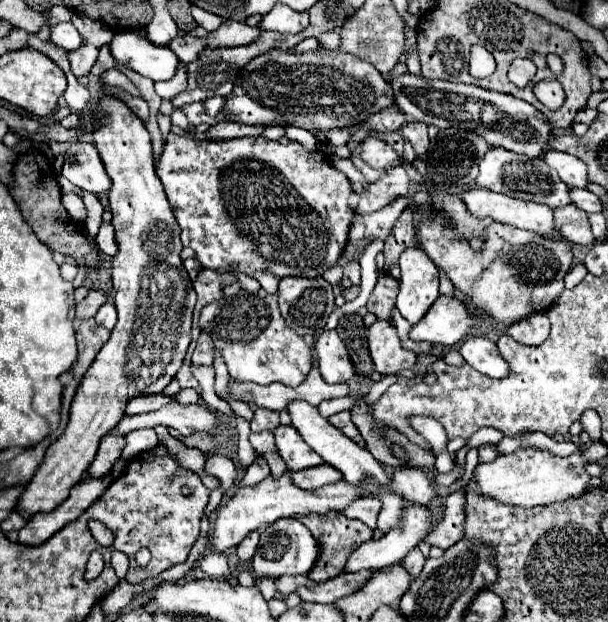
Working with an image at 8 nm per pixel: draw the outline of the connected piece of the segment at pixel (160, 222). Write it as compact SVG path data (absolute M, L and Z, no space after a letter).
M104 97L100 105L94 111L94 121L96 129L92 131L96 149L100 153L100 159L106 167L106 173L112 181L108 199L112 207L112 225L116 229L116 243L118 243L118 253L112 257L112 283L114 283L114 303L118 309L118 323L112 329L112 335L108 343L100 349L96 355L92 367L86 371L72 407L70 407L70 421L66 431L60 435L56 443L52 443L46 451L44 461L40 463L38 471L30 479L30 483L24 487L18 503L16 503L16 513L20 513L26 521L36 515L36 513L48 513L54 507L58 507L66 497L68 491L82 481L84 473L88 471L90 463L94 461L94 455L98 451L100 439L116 427L116 423L124 417L126 403L132 397L142 397L150 393L162 393L164 387L174 379L178 373L186 349L192 339L192 311L196 303L196 293L192 287L192 279L188 277L180 251L182 251L182 241L180 241L180 227L174 219L174 213L170 209L170 203L164 195L162 183L154 171L154 159L152 159L152 147L150 147L150 135L144 127L144 123L118 99L114 97Z

